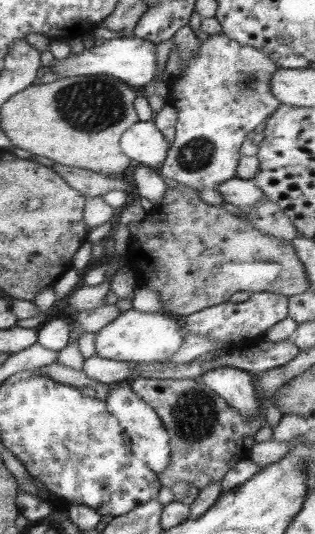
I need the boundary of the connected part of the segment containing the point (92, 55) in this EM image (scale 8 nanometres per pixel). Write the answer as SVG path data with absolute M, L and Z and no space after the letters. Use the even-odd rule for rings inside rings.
M133 35L112 38L101 45L95 45L80 54L69 54L63 60L53 60L51 66L45 69L55 72L58 78L73 77L74 75L108 75L121 80L129 87L140 90L144 84L155 77L155 44L143 41Z

